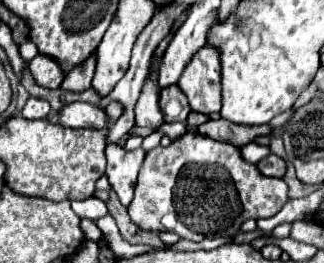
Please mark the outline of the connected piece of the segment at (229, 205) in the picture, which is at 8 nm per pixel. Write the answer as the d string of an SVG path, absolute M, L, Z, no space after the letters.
M184 133L170 147L148 151L140 169L134 199L128 205L132 221L144 231L164 231L162 219L174 217L168 231L188 241L208 237L234 237L246 219L262 219L276 215L288 201L288 187L282 179L262 177L258 167L246 163L240 149L204 137L200 133Z

